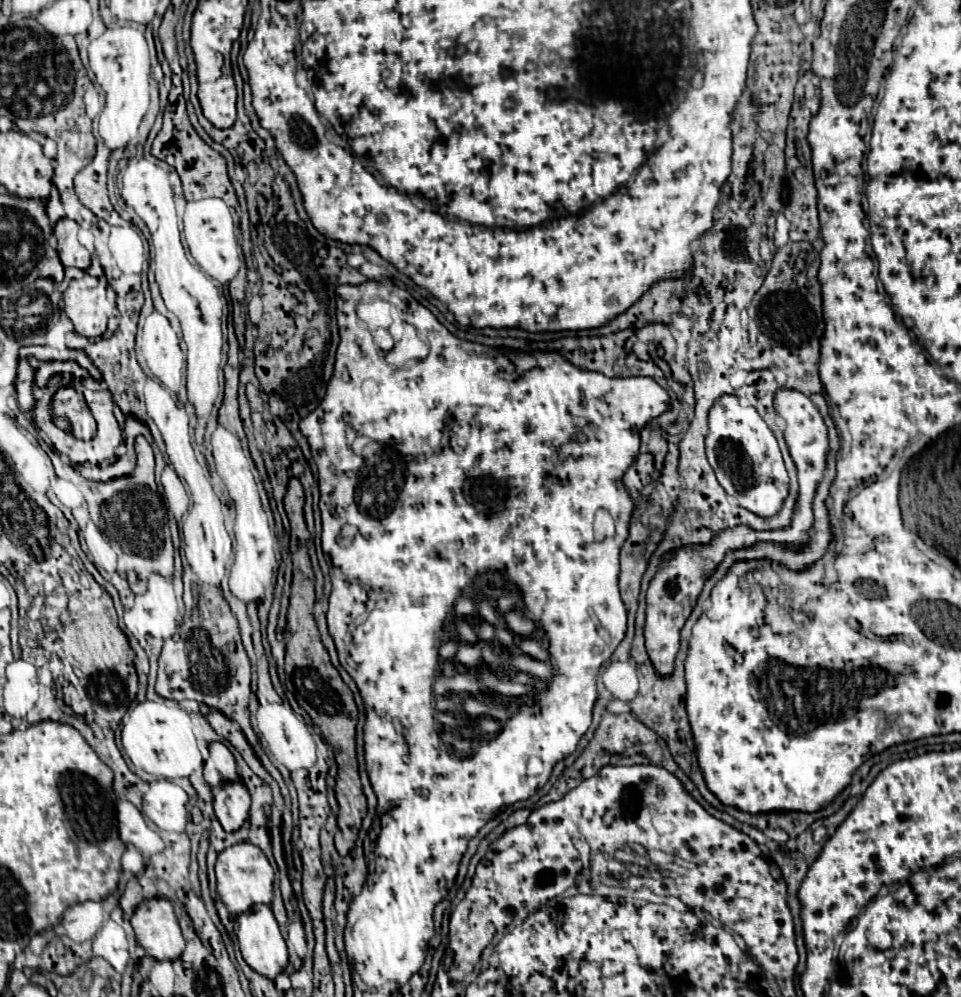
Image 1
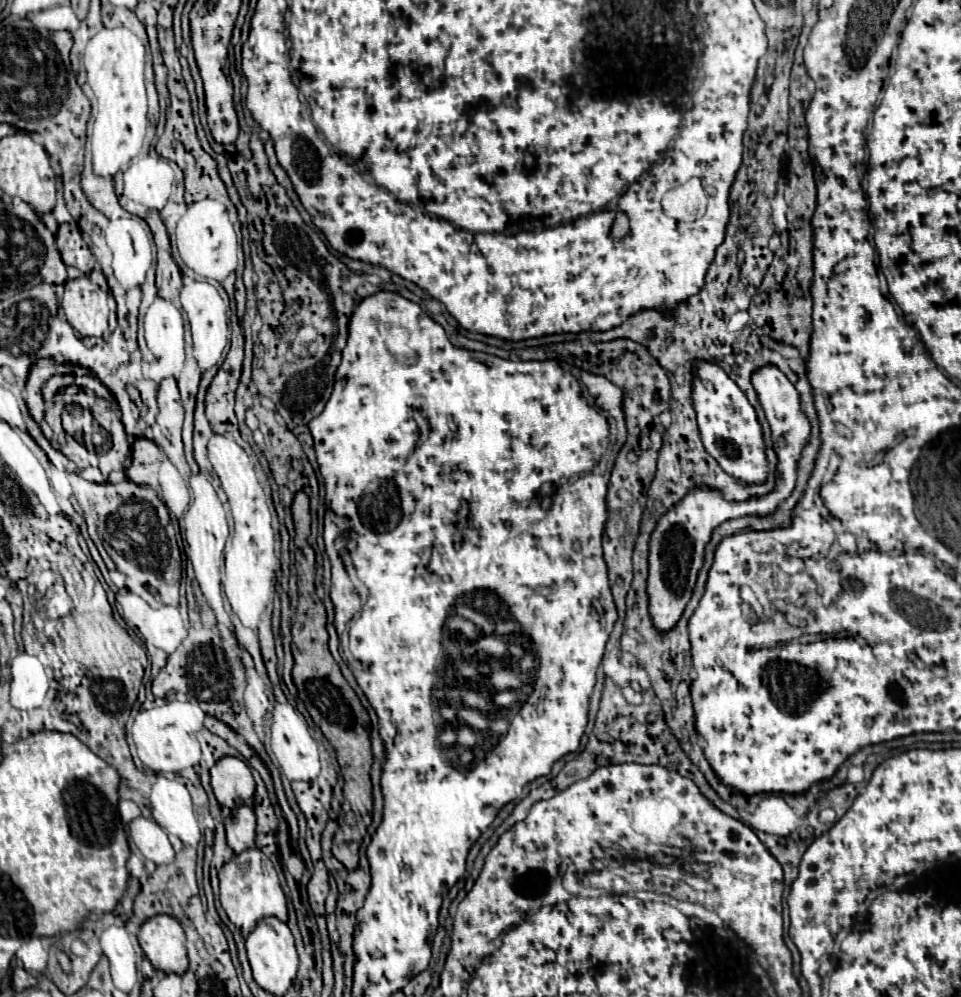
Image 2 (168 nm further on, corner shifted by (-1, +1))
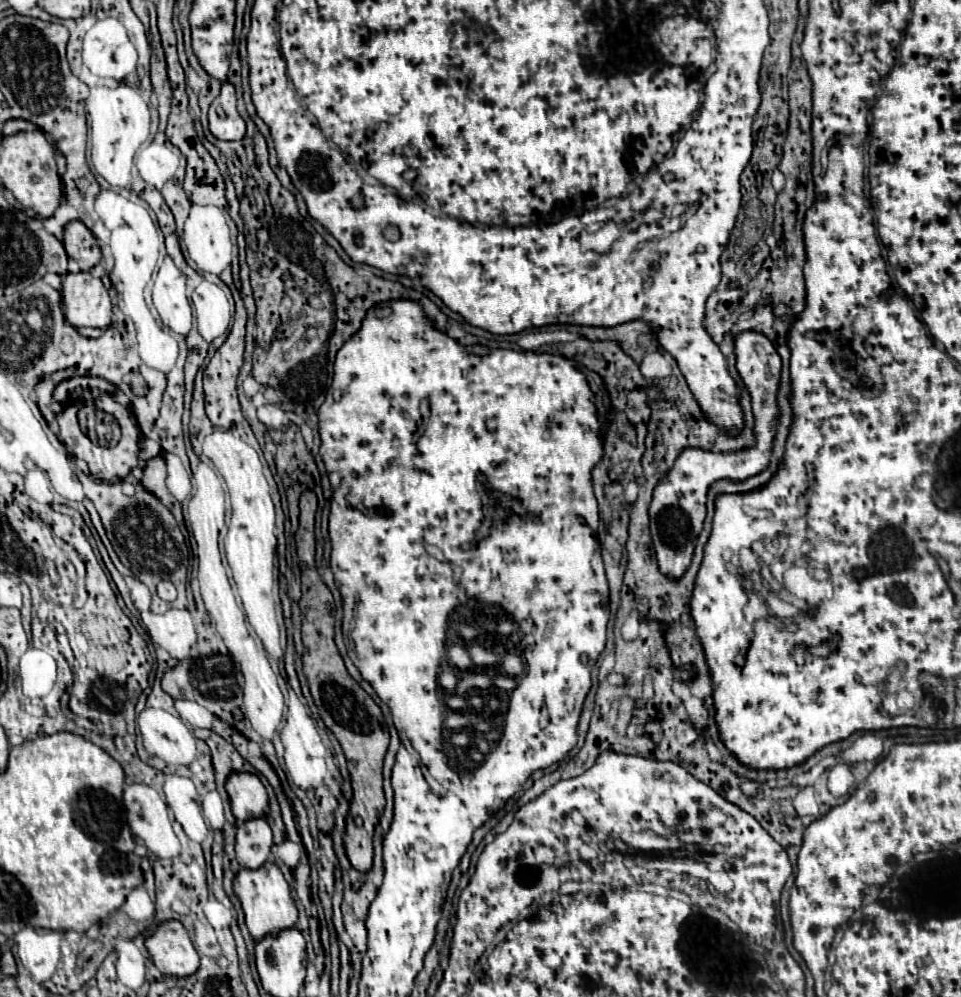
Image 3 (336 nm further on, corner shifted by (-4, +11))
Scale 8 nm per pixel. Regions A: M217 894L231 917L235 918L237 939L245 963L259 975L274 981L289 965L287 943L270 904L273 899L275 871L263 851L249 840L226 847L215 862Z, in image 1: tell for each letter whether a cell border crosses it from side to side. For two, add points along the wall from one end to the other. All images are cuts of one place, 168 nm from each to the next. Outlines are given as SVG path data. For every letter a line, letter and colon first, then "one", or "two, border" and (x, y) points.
A: two, border (269, 905), (255, 904), (235, 919)

